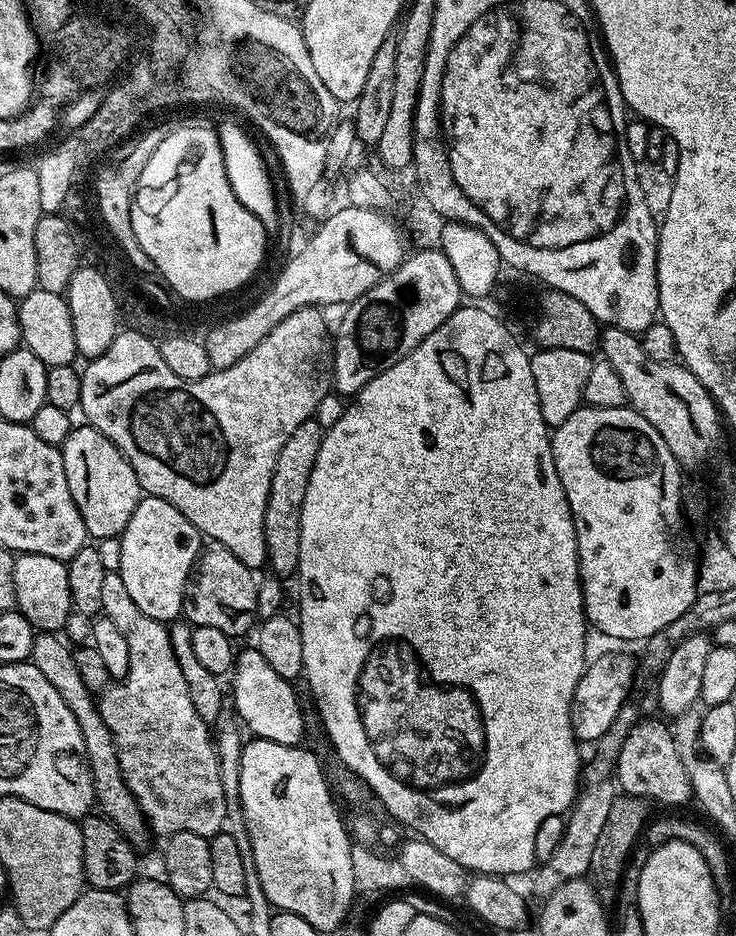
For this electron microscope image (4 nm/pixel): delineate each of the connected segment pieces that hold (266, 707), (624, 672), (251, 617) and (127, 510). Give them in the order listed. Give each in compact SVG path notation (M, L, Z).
M250 646L244 649L241 647L236 654L236 663L232 666L231 680L231 705L239 717L240 724L246 726L248 732L252 731L255 739L290 745L303 741L300 739L304 736L304 712L296 708L300 700L292 689L295 687L275 670L270 670L270 662L266 662L260 652Z
M620 652L602 654L593 663L591 661L585 667L583 674L577 677L574 698L569 701L569 725L577 741L581 743L590 742L589 744L598 742L598 739L600 739L609 729L612 730L615 727L614 722L616 716L630 696L635 672L635 659L632 656L630 658L628 655Z
M205 543L184 590L183 619L193 626L214 626L214 630L222 630L222 634L233 638L244 636L248 631L249 635L258 620L258 580L252 576L255 576L253 569L226 550L226 546Z
M87 422L81 425L81 428L80 425L73 427L60 448L70 495L74 497L74 506L78 506L78 514L82 514L82 522L86 522L86 530L93 541L119 536L126 530L130 514L134 514L142 499L138 474L134 474L134 466L130 466L128 459L114 442L110 442L110 438L106 438L106 434Z

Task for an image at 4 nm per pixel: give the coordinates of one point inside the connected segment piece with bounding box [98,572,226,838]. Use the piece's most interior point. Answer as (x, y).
(166, 751)

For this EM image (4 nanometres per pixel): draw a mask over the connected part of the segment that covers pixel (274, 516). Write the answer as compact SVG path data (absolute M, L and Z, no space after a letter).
M313 418L302 422L290 438L286 438L286 446L278 450L278 462L274 462L274 474L270 478L270 494L266 502L266 518L264 519L264 537L268 551L267 567L273 568L275 575L295 577L300 567L300 519L302 506L306 498L306 486L310 482L310 474L314 470L314 462L318 458L318 450L322 450L325 425Z

